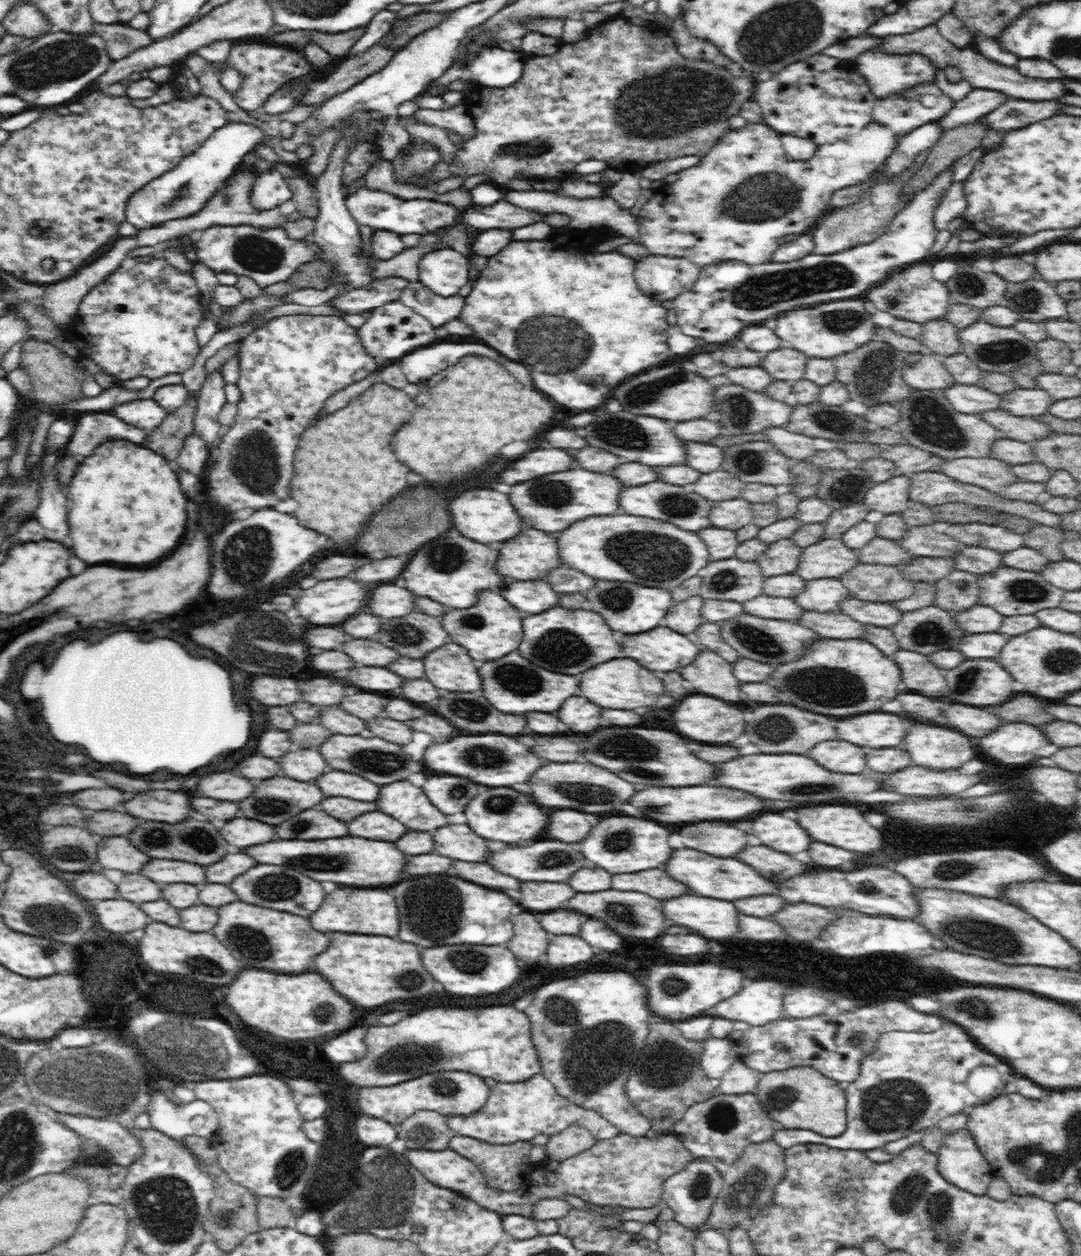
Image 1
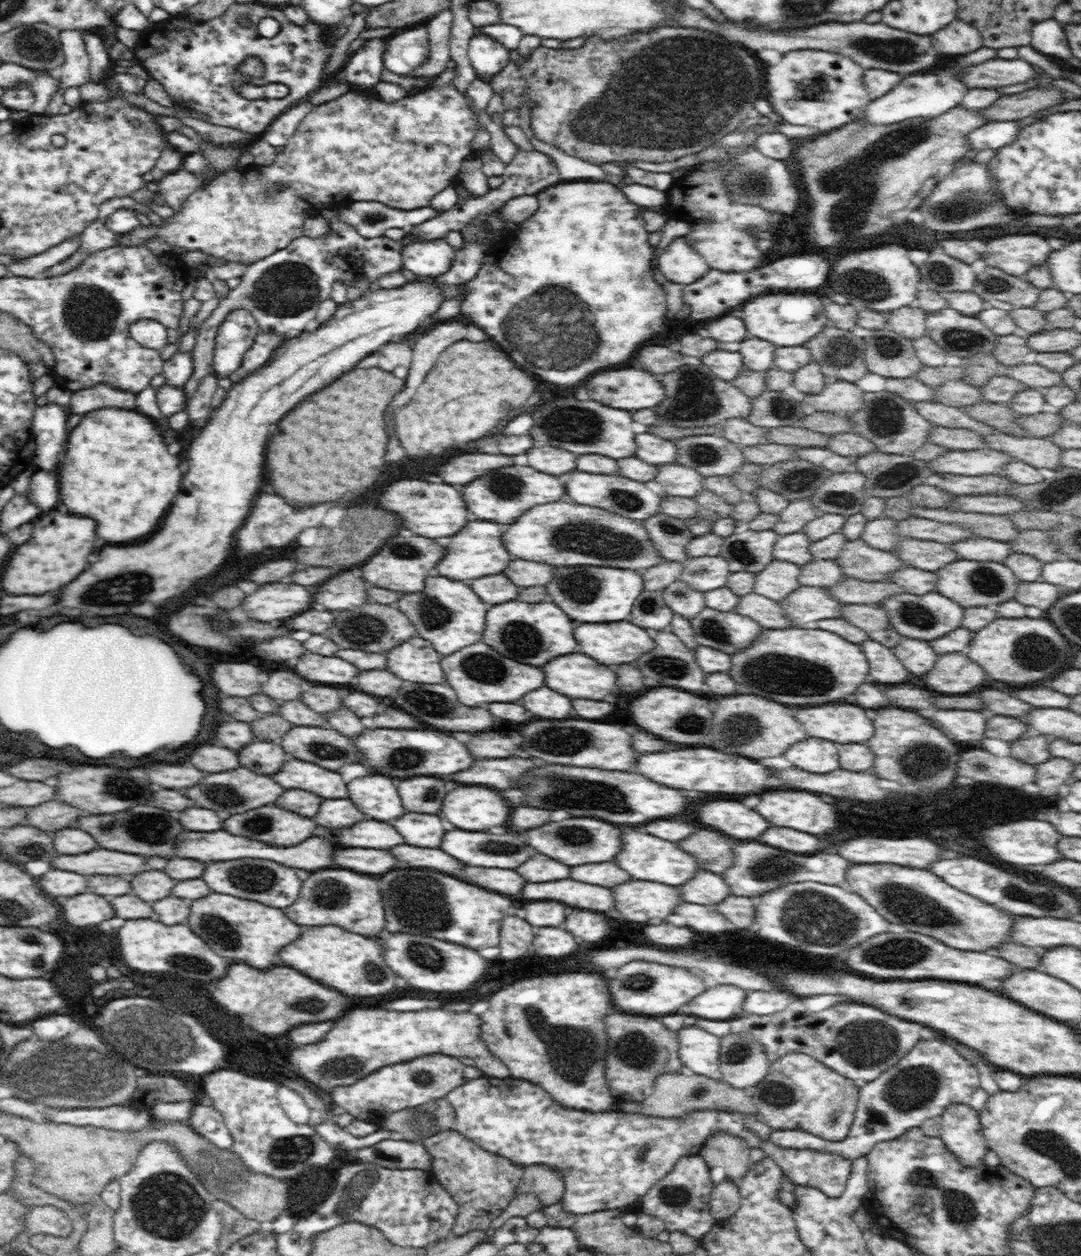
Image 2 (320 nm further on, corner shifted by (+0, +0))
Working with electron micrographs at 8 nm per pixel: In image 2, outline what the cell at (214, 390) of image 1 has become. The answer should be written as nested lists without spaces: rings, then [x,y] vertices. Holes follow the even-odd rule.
[[[246,309],[233,310],[218,327],[213,354],[213,370],[226,378],[242,364],[244,353],[260,332],[254,315]]]

